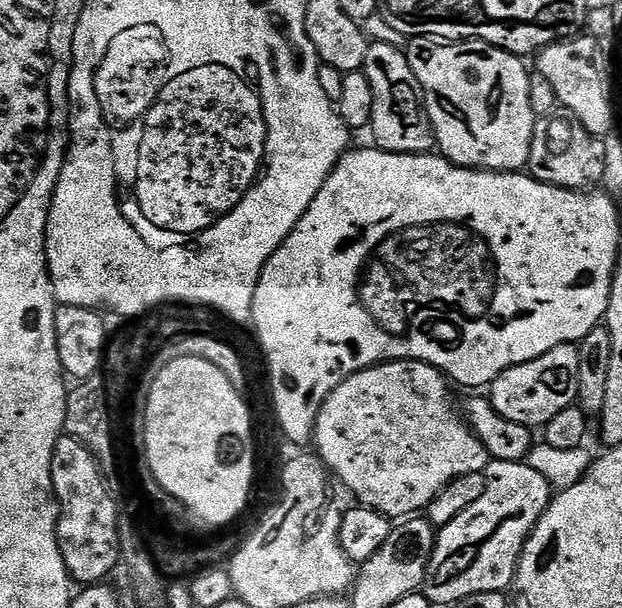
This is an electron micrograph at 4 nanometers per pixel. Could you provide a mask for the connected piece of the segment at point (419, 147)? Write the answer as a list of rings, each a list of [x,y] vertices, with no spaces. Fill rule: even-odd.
[[[373,41],[366,48],[362,67],[370,88],[374,88],[374,112],[370,123],[372,138],[379,149],[391,154],[427,154],[436,146],[436,133],[422,105],[420,85],[399,46]]]

